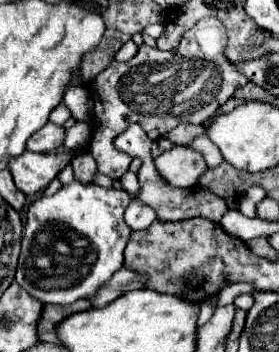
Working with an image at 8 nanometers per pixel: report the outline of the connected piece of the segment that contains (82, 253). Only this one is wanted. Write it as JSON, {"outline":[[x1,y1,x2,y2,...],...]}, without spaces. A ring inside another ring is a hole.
{"outline":[[72,180,70,184,62,186,54,196,42,196,36,202,32,202,30,208,28,208,28,220,26,220,26,226,24,226,22,252,20,252,20,260,18,260,18,268,16,268,16,282,28,294,32,294,36,300,40,300,42,304,72,304,78,298,90,298,116,270,122,268,122,262,124,262,124,246,128,242,128,234,132,232,126,226,126,222,124,222,124,210,130,204,130,200,132,198,130,198,130,194,126,190,120,190,120,188,102,188,102,186,94,184,94,182,78,182,78,180]]}

